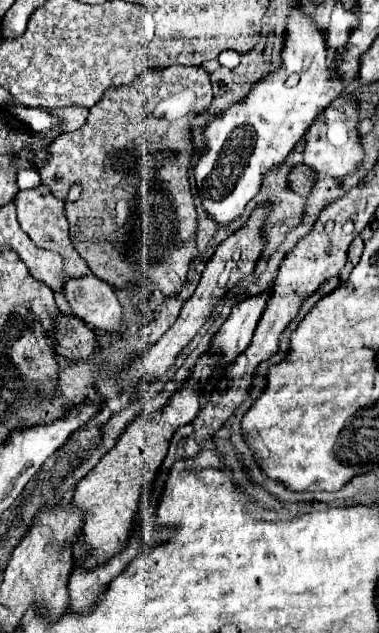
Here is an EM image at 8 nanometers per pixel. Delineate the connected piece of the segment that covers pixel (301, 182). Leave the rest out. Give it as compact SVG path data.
M298 164L288 174L288 188L298 196L308 196L308 188L314 186L314 180L314 172L310 172L310 168L304 168L304 164Z

